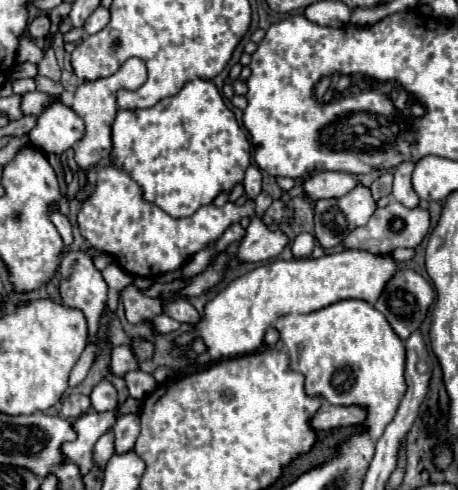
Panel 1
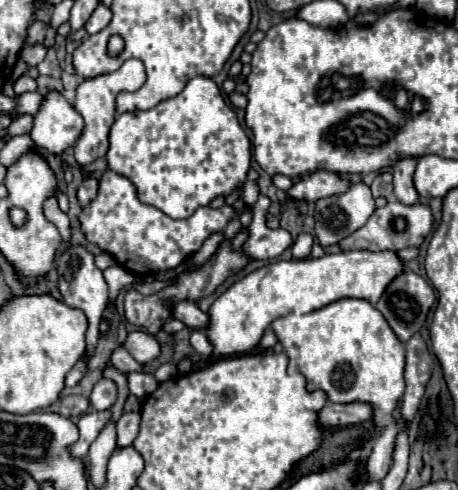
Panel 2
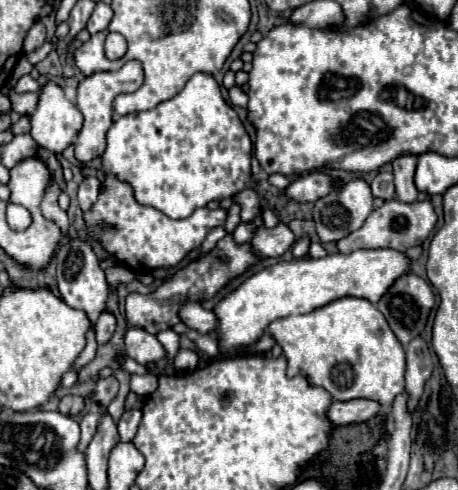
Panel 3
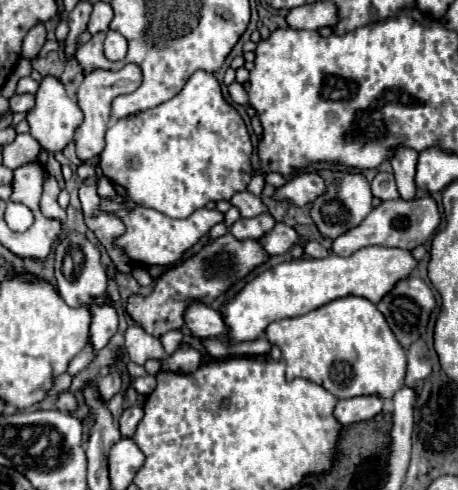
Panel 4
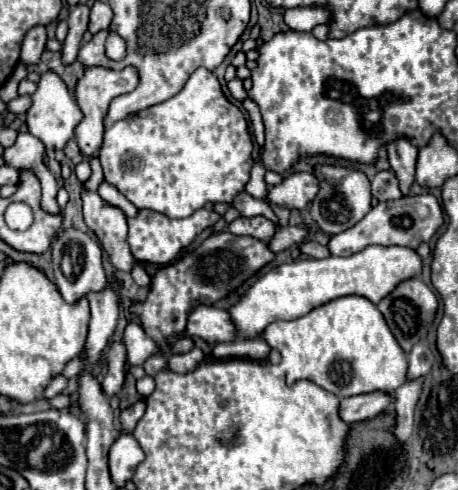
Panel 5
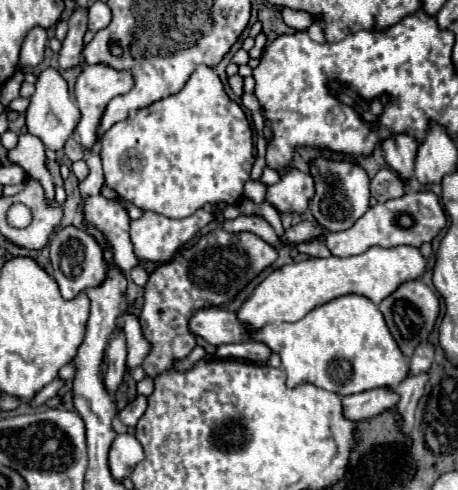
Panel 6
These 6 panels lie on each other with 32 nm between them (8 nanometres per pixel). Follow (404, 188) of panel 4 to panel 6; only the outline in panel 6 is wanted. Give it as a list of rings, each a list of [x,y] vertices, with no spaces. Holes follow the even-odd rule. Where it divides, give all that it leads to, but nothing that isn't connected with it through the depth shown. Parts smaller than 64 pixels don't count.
[[[392,136],[392,140],[386,140],[382,144],[382,148],[386,152],[386,162],[390,164],[390,168],[398,172],[398,176],[406,184],[414,176],[414,158],[418,150],[416,140],[412,140],[412,136]]]

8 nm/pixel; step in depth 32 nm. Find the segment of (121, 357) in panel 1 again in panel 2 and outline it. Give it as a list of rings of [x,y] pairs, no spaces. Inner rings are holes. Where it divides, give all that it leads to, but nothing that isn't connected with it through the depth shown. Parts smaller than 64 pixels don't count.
[[[120,346],[120,348],[116,348],[116,350],[112,352],[112,366],[114,366],[118,372],[122,372],[122,374],[132,372],[132,368],[142,368],[142,366],[130,356],[130,352],[128,352],[124,346]]]

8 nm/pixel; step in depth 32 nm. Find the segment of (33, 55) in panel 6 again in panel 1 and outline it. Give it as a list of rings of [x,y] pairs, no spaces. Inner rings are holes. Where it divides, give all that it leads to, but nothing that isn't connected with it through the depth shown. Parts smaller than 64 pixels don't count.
[[[38,16],[30,22],[30,34],[34,38],[44,38],[50,30],[50,18],[48,16]]]

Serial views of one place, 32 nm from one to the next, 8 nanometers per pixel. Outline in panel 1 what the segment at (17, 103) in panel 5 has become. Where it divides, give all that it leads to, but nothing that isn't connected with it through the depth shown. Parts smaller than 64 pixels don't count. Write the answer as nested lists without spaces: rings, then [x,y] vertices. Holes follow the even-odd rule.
[[[38,90],[36,92],[28,92],[28,94],[22,96],[22,112],[38,116],[54,100],[62,100],[62,96],[50,96],[50,94],[44,94],[44,92],[38,92]]]

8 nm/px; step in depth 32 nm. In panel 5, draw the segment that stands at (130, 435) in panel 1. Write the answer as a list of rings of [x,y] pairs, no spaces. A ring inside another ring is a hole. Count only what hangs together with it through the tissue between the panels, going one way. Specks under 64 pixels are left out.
[[[142,400],[136,402],[136,404],[132,404],[130,408],[122,410],[122,414],[120,414],[122,432],[124,432],[124,434],[132,434],[134,428],[136,428],[136,424],[138,424],[138,420],[142,418],[142,414],[144,414],[144,402],[142,402]]]

